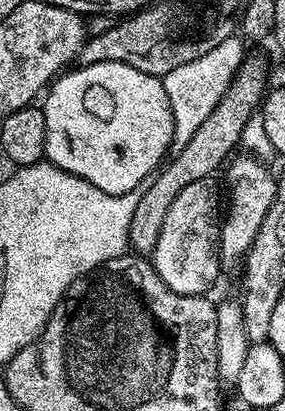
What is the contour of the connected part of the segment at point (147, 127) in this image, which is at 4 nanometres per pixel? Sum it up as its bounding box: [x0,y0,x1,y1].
[43,62,173,196]

